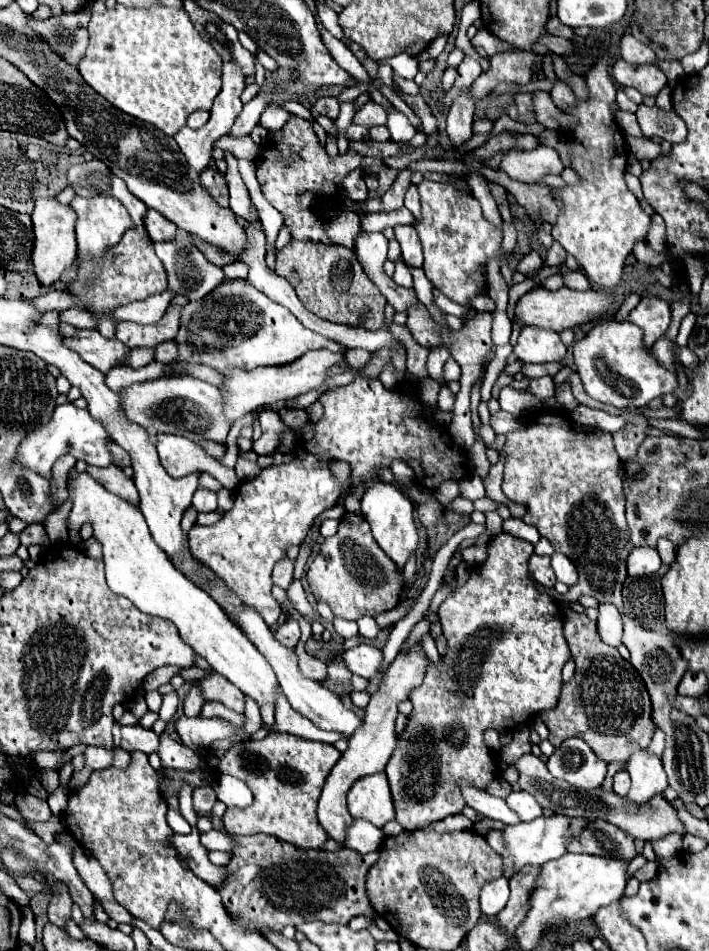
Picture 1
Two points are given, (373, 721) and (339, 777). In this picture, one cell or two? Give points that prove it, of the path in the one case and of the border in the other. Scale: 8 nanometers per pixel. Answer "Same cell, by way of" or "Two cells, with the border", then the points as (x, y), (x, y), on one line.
Same cell, by way of (360, 752)

